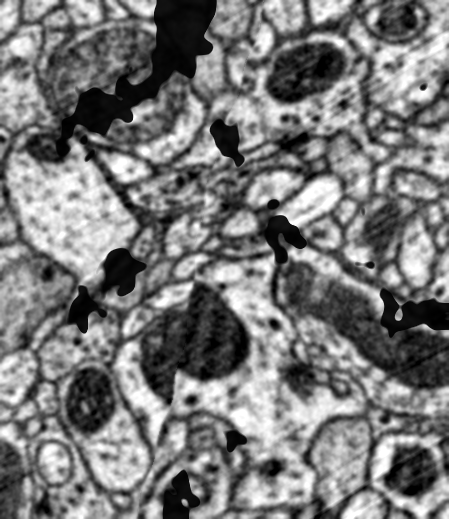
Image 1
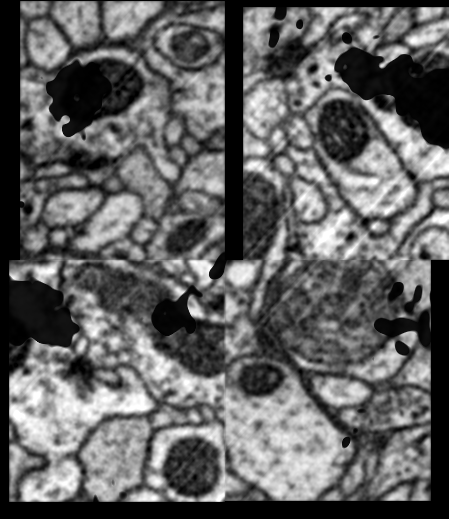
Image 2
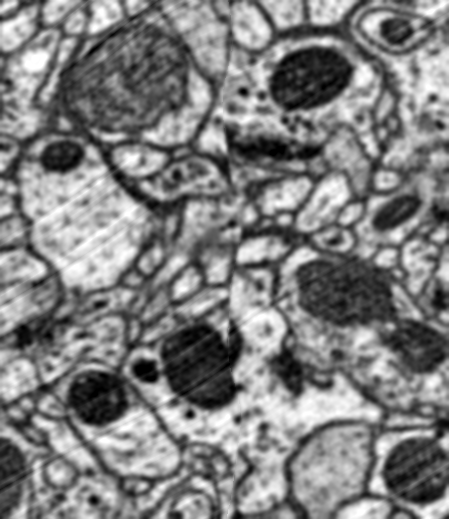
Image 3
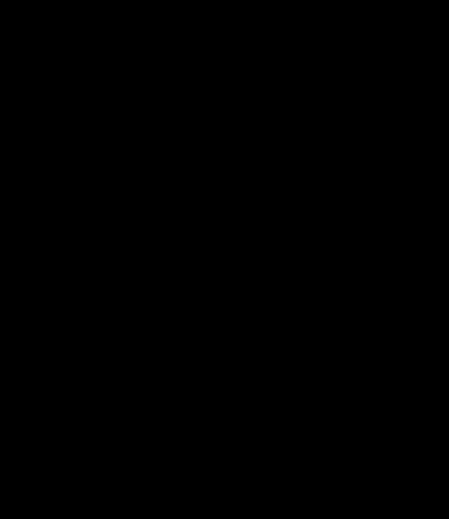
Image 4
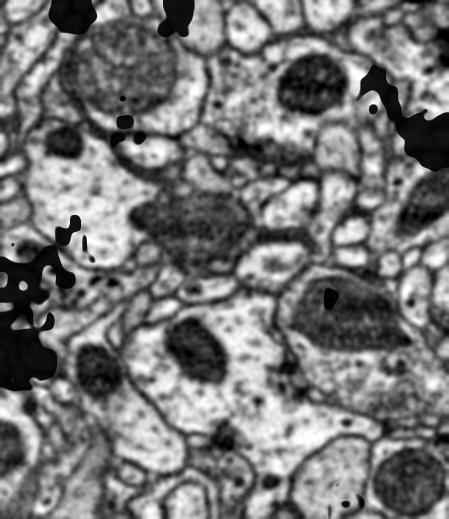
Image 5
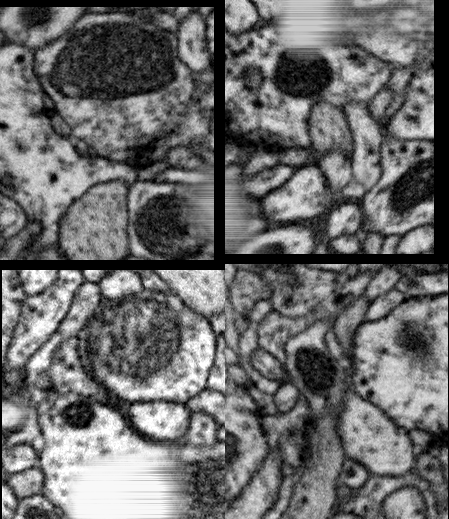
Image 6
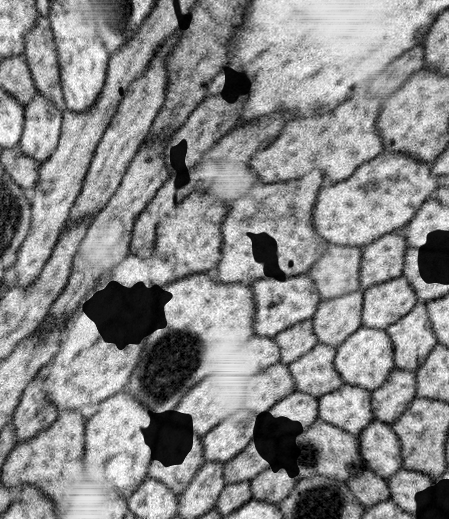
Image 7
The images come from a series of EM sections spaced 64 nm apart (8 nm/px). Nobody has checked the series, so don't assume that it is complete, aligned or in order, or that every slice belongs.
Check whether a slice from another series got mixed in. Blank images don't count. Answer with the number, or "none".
7

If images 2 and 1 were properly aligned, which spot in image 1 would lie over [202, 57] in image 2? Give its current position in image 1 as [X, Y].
[407, 30]

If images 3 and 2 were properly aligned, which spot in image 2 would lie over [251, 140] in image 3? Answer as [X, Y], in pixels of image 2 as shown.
[44, 153]

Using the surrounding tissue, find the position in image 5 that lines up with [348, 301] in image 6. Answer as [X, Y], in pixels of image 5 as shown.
[128, 303]

